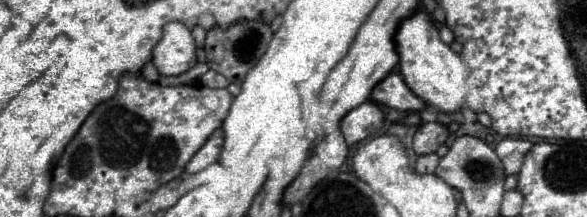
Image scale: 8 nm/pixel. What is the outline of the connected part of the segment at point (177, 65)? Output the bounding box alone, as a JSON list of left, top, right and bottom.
[152,22,196,76]

